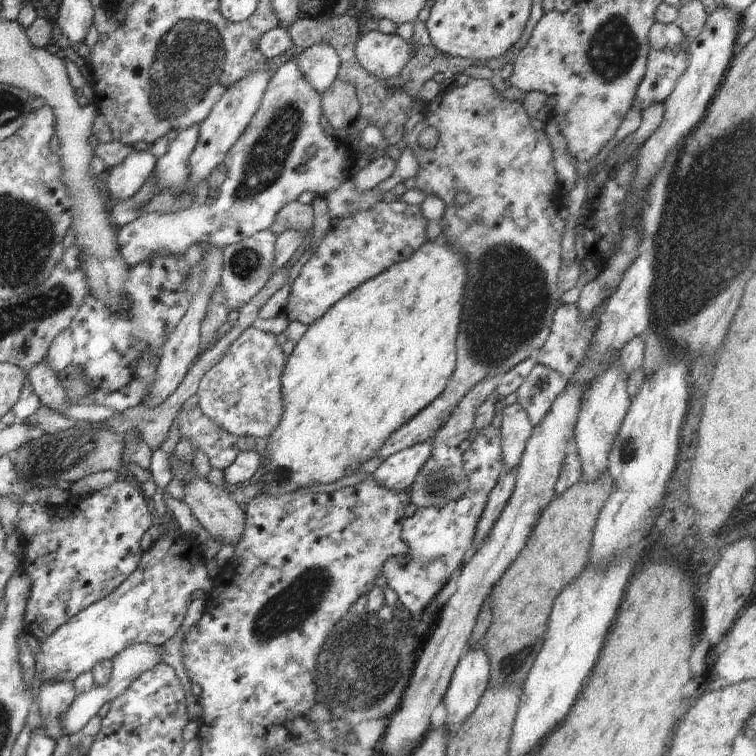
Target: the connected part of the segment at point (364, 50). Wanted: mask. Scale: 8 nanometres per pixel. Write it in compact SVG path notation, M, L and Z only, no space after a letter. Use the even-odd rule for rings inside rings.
M378 31L368 32L359 38L355 55L362 68L385 81L400 75L402 68L411 59L407 41Z

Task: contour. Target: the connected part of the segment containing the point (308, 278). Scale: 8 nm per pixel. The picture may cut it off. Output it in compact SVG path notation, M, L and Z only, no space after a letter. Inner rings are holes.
M401 199L389 203L376 202L370 209L362 210L361 213L350 215L337 222L322 239L316 252L303 265L298 277L292 282L287 298L288 303L283 313L286 320L289 324L300 322L306 326L312 326L318 318L322 318L334 304L340 302L344 296L350 294L360 284L386 272L392 264L408 260L426 242L426 226L429 222L422 215L419 205L410 205Z

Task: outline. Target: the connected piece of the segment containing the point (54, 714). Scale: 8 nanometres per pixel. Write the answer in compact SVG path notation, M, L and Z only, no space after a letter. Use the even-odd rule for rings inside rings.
M50 680L41 682L38 692L38 706L42 714L42 727L45 735L57 742L59 737L68 735L60 728L60 718L68 712L70 704L76 698L73 682L66 680Z

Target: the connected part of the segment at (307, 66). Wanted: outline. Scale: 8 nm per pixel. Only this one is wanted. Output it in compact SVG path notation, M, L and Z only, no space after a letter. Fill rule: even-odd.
M317 44L300 50L296 56L298 68L304 74L306 82L316 92L326 92L340 70L340 56L336 54L333 45Z

